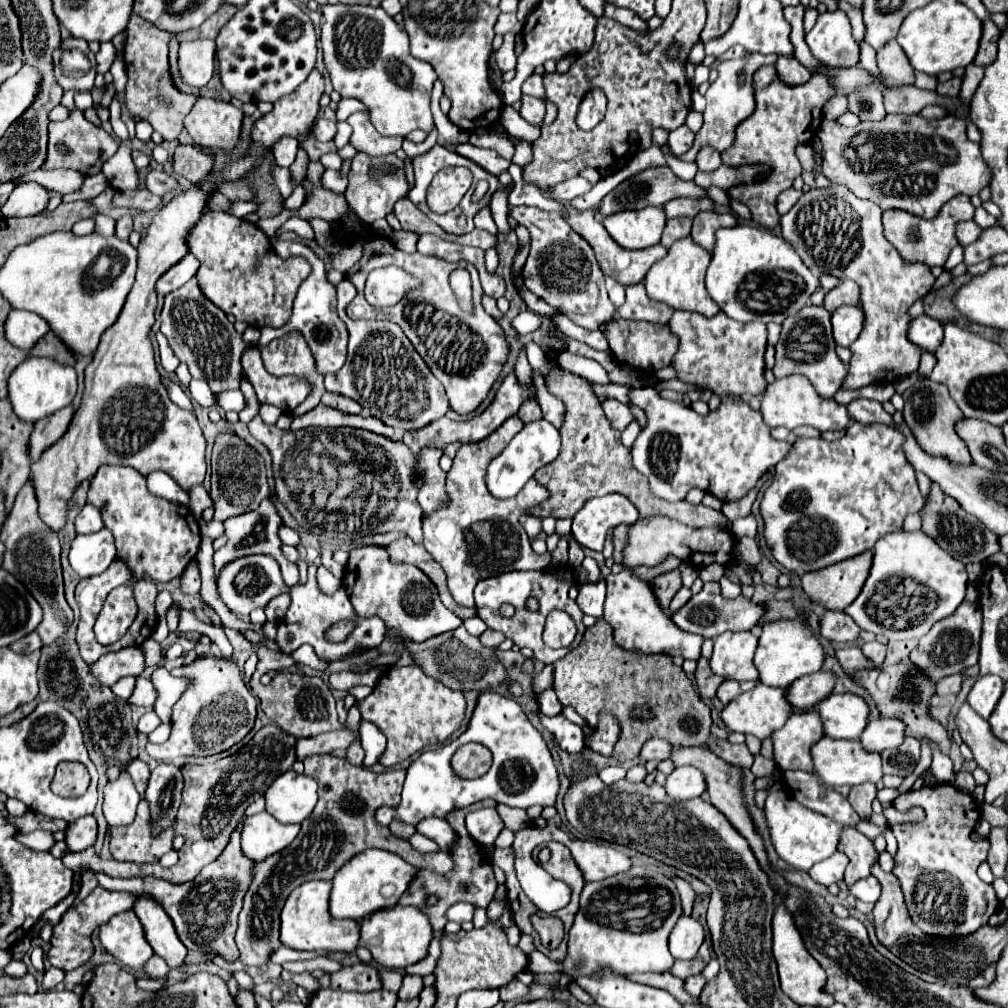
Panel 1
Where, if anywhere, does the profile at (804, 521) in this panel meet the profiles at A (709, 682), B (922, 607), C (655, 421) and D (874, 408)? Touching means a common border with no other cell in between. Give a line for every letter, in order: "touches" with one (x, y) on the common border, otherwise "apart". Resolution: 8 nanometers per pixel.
A: apart
B: touches (885, 535)
C: touches (786, 454)
D: touches (873, 422)

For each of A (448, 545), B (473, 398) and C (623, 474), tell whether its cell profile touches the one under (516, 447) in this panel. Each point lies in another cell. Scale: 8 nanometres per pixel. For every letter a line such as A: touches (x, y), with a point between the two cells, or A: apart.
A: touches (490, 464)
B: apart
C: touches (556, 456)

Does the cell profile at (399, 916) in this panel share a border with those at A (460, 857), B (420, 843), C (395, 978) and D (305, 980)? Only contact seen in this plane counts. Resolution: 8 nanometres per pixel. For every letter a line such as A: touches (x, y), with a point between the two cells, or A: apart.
A: touches (420, 911)
B: apart
C: touches (390, 968)
D: apart

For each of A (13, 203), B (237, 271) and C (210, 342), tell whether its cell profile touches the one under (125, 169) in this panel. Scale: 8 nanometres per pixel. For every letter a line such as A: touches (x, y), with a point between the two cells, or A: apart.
A: apart
B: apart
C: apart

